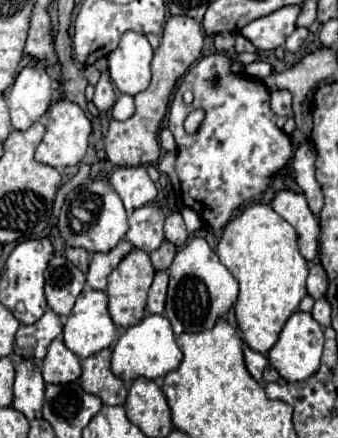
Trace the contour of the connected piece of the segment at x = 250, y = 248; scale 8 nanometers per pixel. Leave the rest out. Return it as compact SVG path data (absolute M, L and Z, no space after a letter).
M253 204L239 212L225 226L217 254L239 282L235 314L243 332L243 340L255 352L269 352L277 342L287 318L297 312L299 302L307 296L307 260L299 254L293 226L283 220L269 204Z

